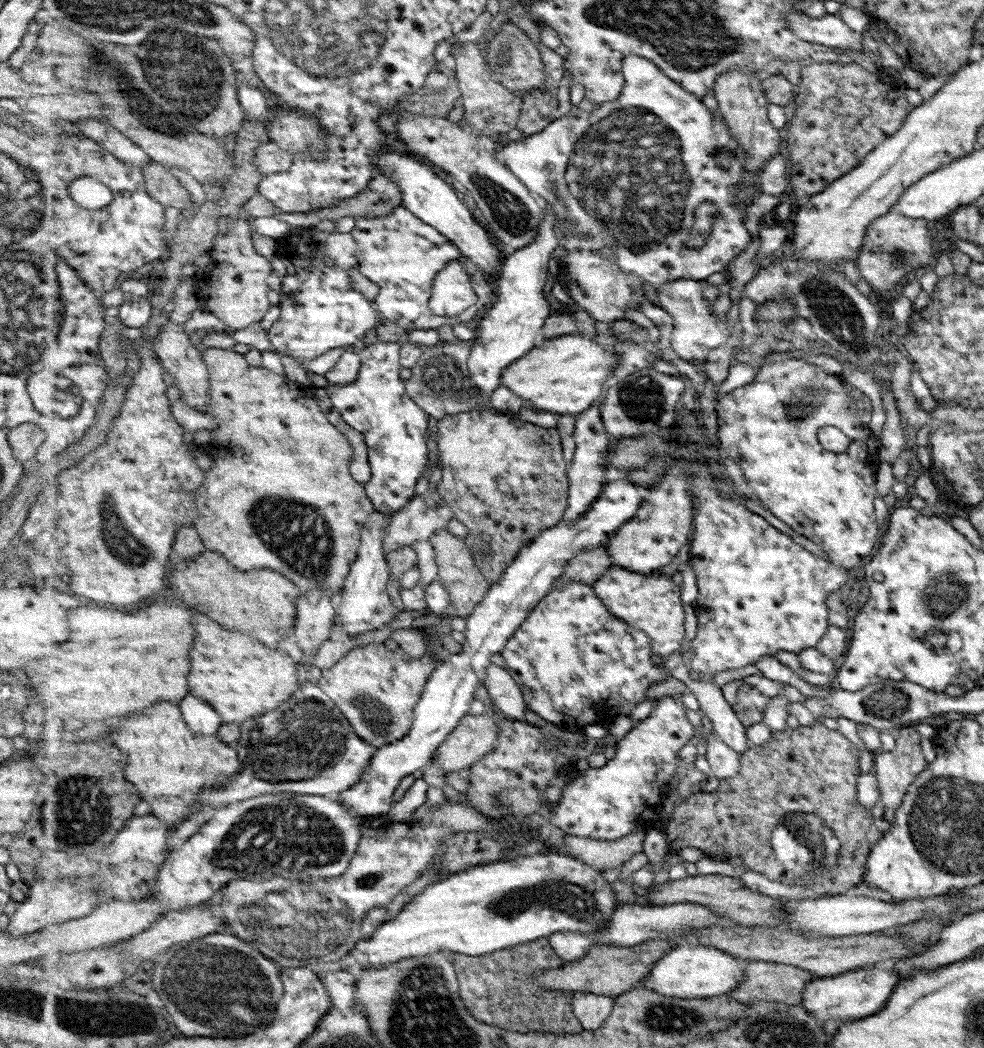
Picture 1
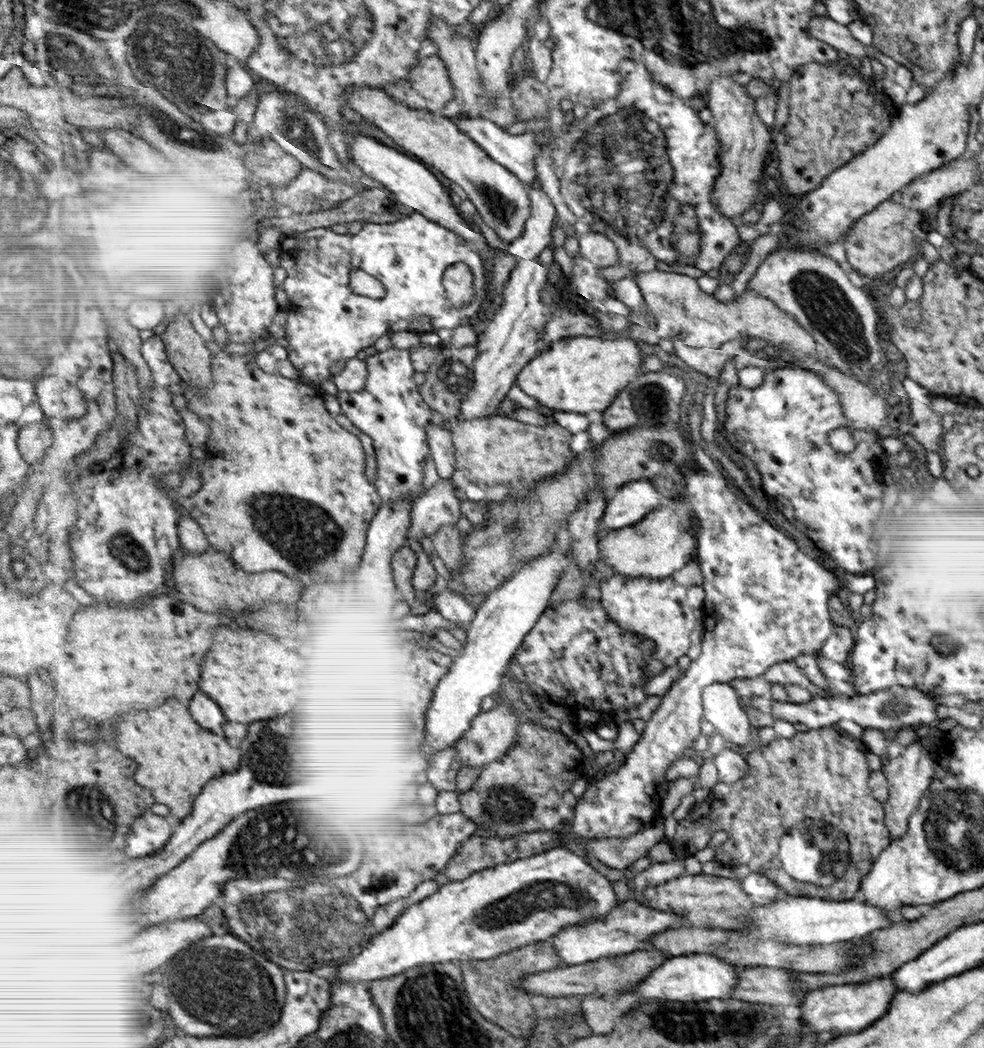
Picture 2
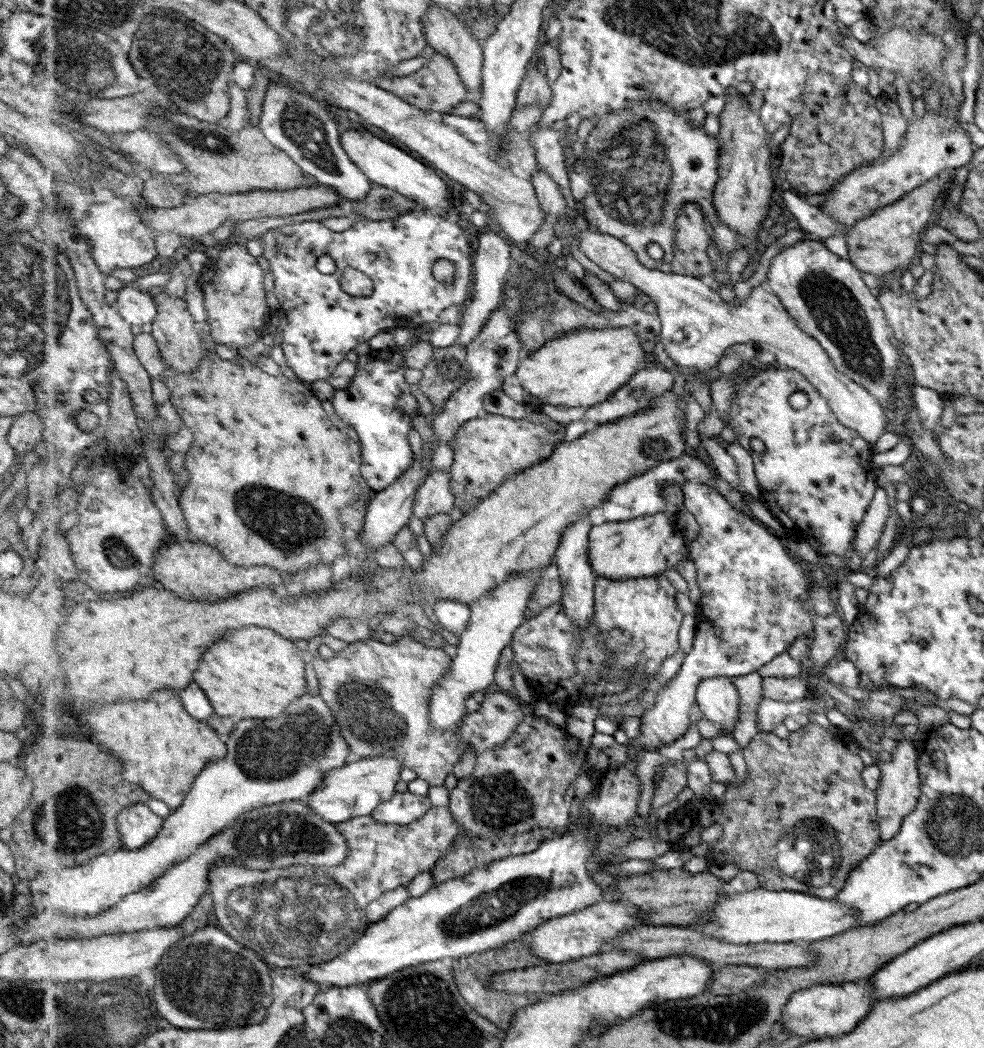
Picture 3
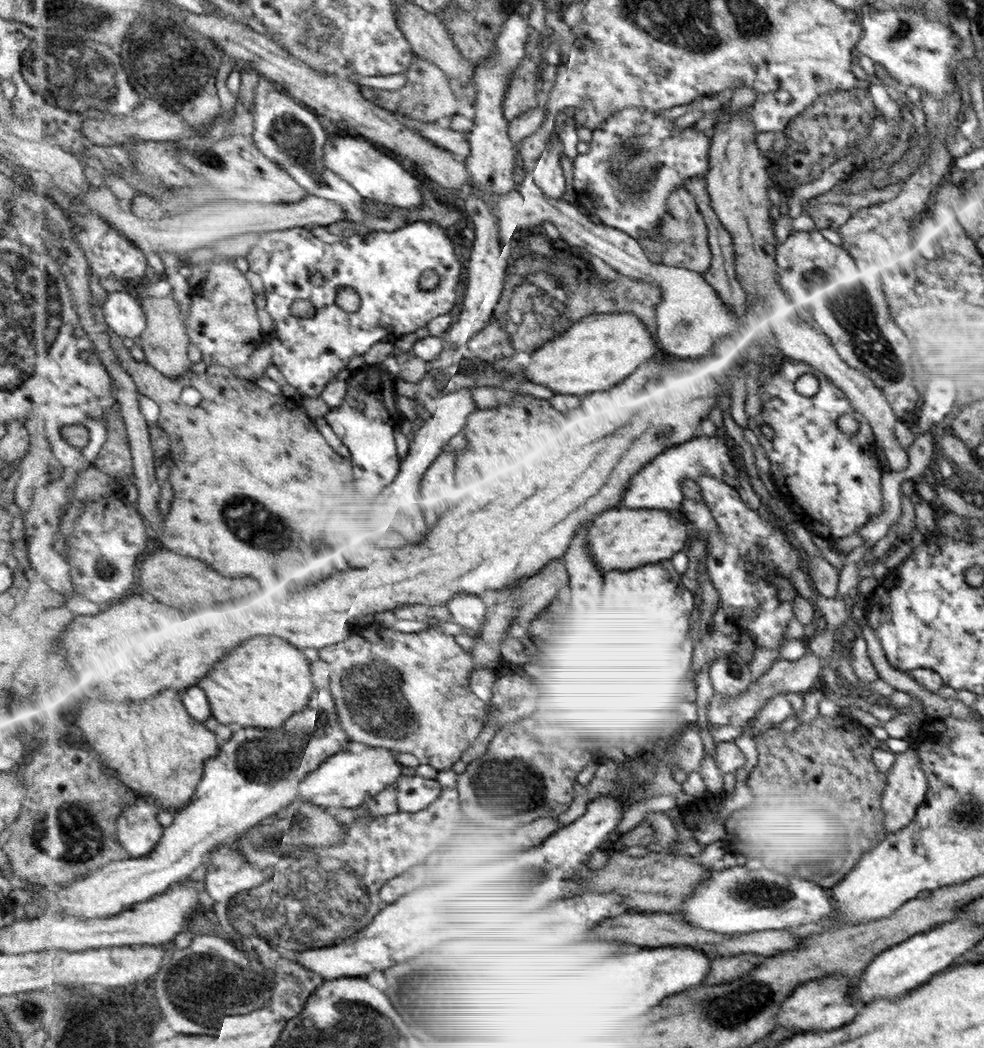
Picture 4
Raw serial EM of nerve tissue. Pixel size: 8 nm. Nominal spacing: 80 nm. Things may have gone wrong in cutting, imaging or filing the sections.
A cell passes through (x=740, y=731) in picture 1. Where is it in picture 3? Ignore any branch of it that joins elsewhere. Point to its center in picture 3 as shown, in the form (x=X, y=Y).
(x=719, y=700)

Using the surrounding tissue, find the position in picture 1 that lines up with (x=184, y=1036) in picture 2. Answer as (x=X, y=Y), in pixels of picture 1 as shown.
(x=176, y=1033)

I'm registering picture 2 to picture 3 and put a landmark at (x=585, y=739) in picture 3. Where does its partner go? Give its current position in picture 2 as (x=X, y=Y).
(x=593, y=742)

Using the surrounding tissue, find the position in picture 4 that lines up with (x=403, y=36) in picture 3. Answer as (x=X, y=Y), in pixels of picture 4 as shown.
(x=394, y=50)

